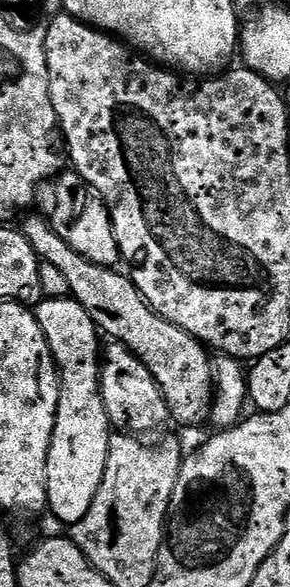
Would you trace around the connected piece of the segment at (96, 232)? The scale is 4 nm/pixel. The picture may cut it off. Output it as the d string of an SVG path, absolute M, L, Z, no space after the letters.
M76 170L68 171L62 171L52 185L54 186L53 216L51 215L53 232L59 234L59 238L63 238L63 242L67 242L71 250L75 250L75 254L83 254L87 262L95 262L104 268L116 269L122 263L122 258L119 242L115 242L111 214L96 190Z

